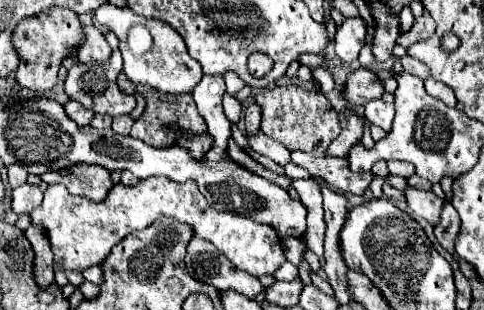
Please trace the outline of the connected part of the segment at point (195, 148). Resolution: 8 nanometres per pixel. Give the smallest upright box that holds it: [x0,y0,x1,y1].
[178,134,212,158]

